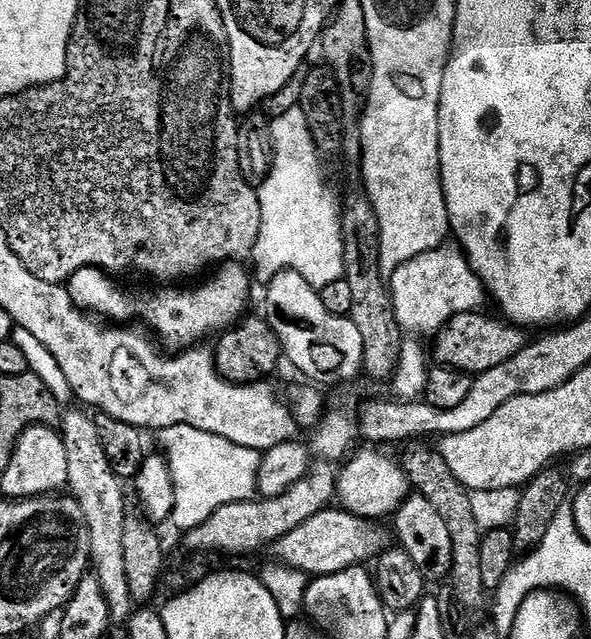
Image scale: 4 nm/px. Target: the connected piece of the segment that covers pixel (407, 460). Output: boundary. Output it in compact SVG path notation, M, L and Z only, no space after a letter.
M415 442L401 455L401 467L407 476L408 485L418 495L429 498L429 503L441 514L449 538L453 544L451 554L451 570L449 573L449 587L455 596L455 603L460 609L479 608L483 604L485 589L481 582L481 529L477 518L473 518L471 497L461 482L453 478L453 470L445 466L445 458L439 453L438 447L427 445L427 442Z

